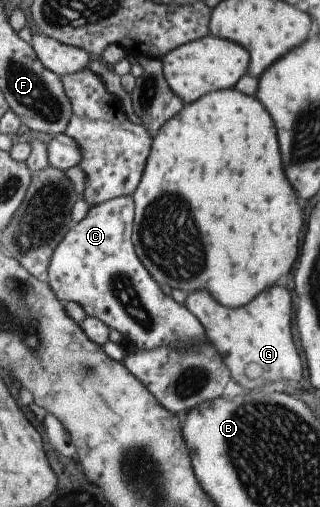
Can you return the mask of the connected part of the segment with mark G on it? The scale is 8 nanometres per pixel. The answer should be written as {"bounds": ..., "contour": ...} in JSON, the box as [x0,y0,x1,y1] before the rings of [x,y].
{"bounds":[181,285,302,391],"contour":[[[274,285],[272,289],[260,293],[256,301],[250,301],[250,305],[248,307],[244,305],[242,309],[222,307],[204,291],[196,291],[190,295],[186,293],[181,304],[198,319],[198,323],[204,329],[205,337],[212,343],[228,368],[229,377],[245,391],[250,389],[262,391],[266,383],[280,379],[300,381],[302,363],[290,333],[292,297],[286,289]]]}

